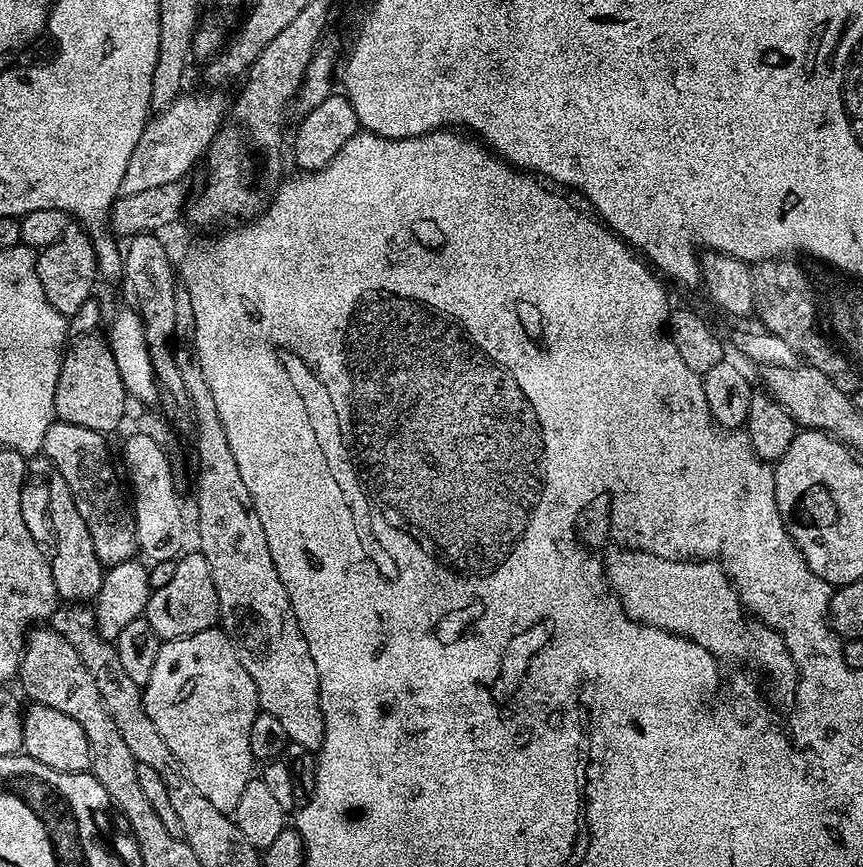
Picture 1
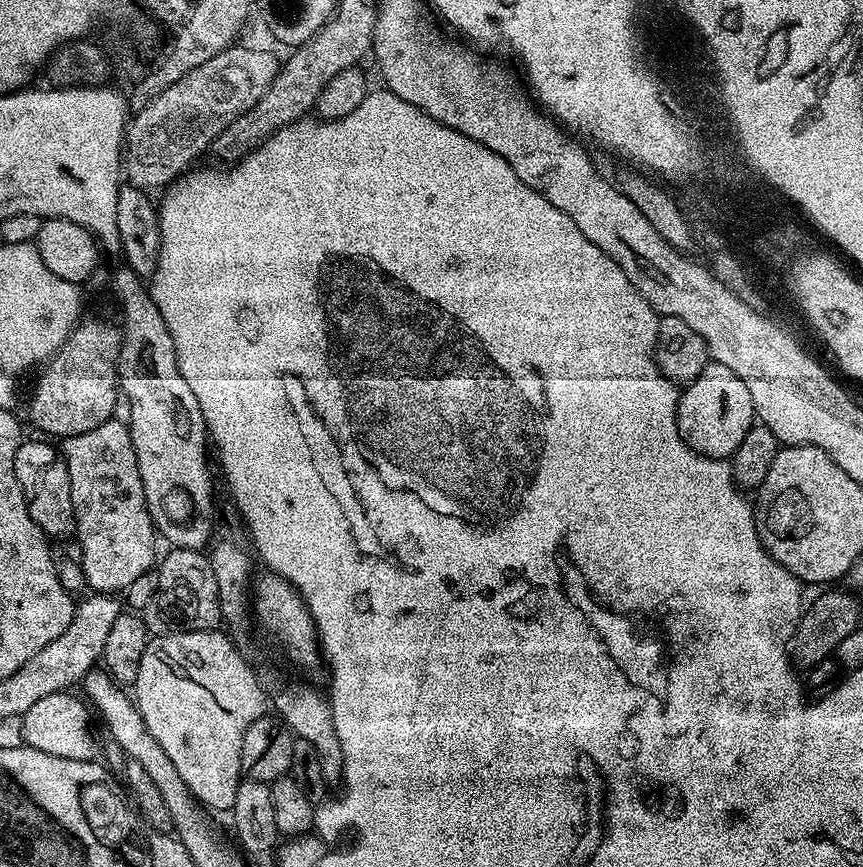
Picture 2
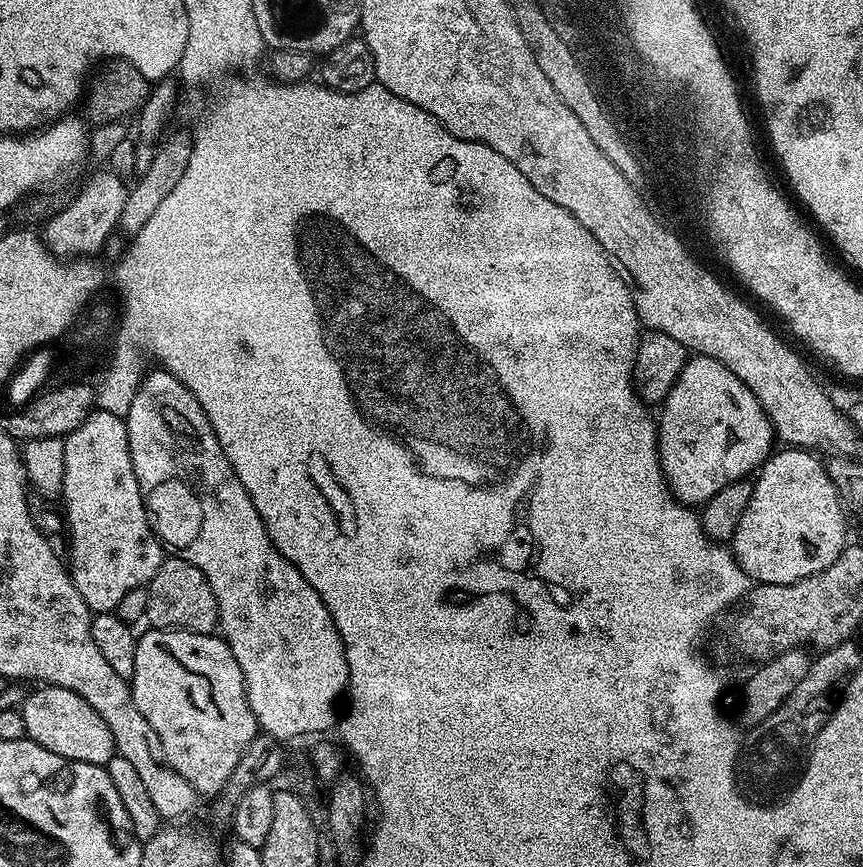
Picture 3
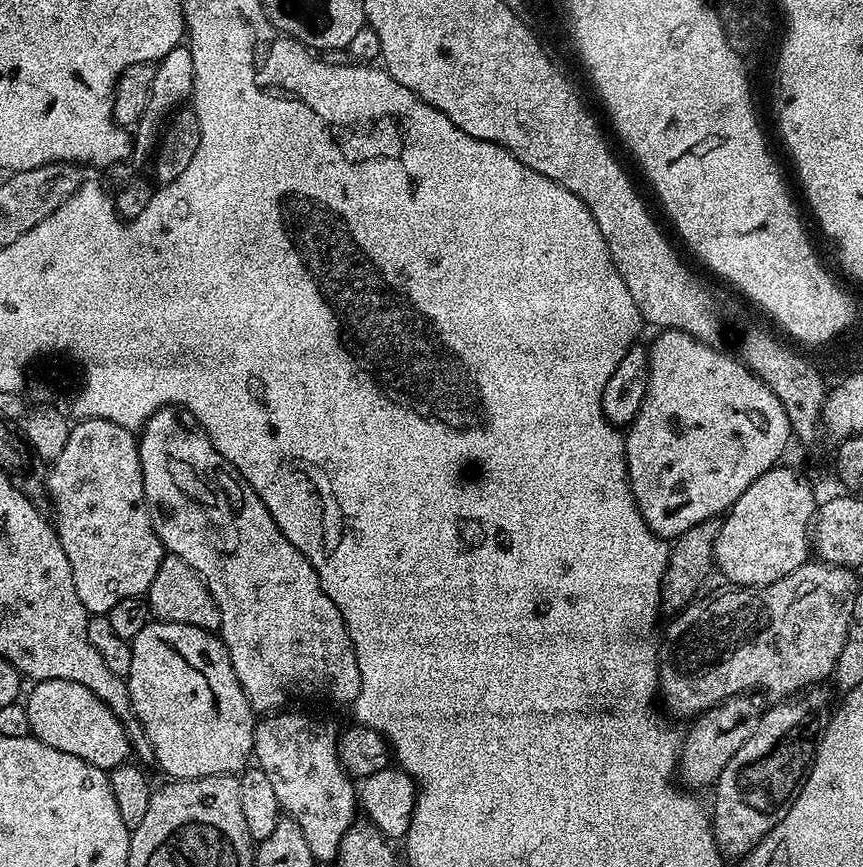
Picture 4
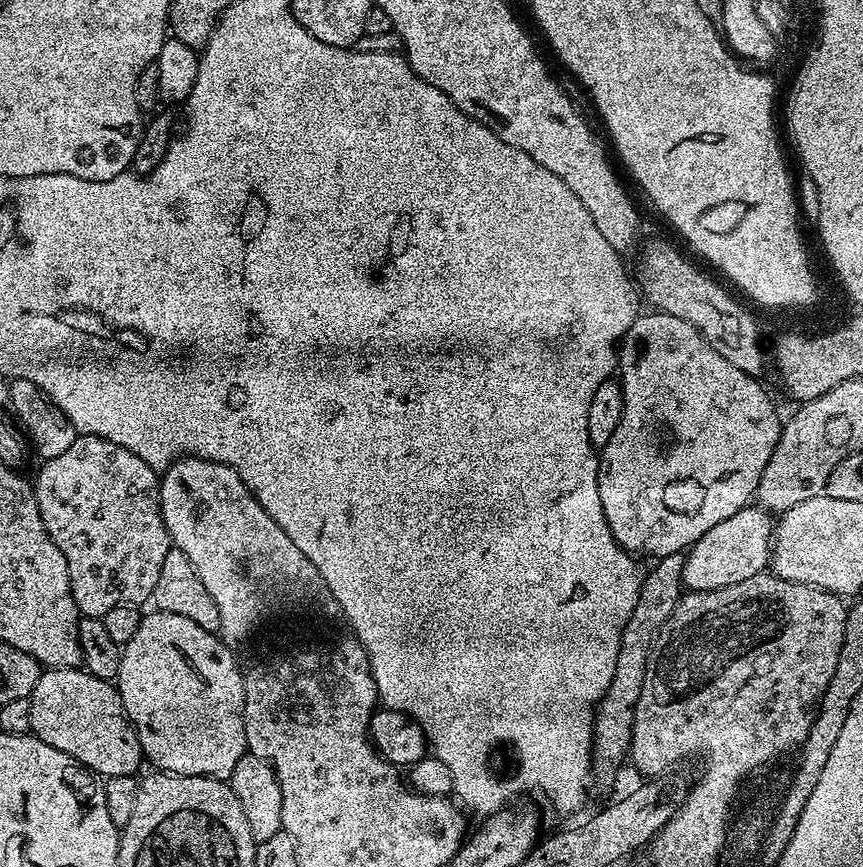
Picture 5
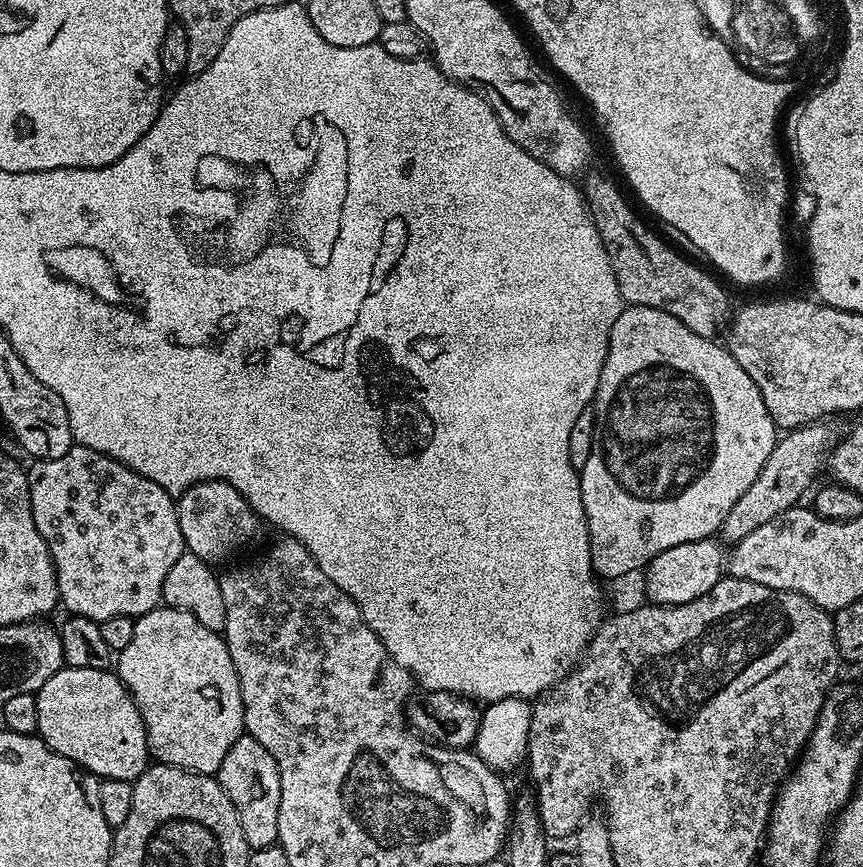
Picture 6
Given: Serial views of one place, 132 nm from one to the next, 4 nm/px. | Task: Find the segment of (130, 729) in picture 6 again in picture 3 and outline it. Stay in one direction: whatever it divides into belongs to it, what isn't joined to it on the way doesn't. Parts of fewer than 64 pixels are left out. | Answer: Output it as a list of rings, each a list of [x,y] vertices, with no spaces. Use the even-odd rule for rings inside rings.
[[[40,686],[37,689],[22,704],[27,739],[38,746],[46,746],[46,750],[54,750],[54,754],[62,754],[62,758],[107,766],[117,755],[116,739],[110,734],[110,726],[102,722],[98,710],[94,710],[86,698],[74,694],[74,690],[51,686]]]

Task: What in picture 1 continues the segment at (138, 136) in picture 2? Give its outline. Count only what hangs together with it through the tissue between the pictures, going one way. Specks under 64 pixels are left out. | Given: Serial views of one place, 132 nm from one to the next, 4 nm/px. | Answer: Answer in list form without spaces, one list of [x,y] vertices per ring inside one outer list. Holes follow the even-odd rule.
[[[200,92],[197,96],[181,94],[164,112],[153,115],[148,125],[142,130],[142,138],[138,138],[138,146],[134,146],[134,154],[130,154],[130,162],[126,162],[126,174],[122,174],[120,196],[138,194],[142,190],[154,190],[158,186],[175,185],[192,167],[201,163],[207,153],[210,142],[216,137],[216,131],[226,115],[226,104],[219,100],[219,95]]]

